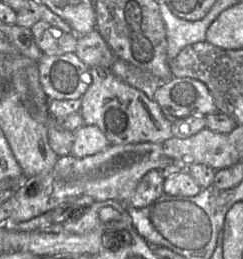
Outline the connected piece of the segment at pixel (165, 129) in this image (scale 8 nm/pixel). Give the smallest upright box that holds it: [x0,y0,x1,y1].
[80,67,175,145]

